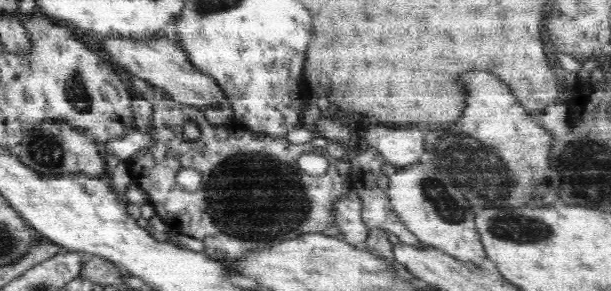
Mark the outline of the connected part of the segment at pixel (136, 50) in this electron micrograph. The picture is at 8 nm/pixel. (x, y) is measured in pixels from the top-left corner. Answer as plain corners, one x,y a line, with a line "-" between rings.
160,35
152,39
142,40
128,40
126,37
116,36
116,38
106,40
104,50
108,56
111,56
111,60
124,68
124,71
128,72
130,76
133,75
148,82
148,84
156,85
167,92
172,100
189,104
200,110
212,106
214,103
230,102
216,80
209,74
197,70
186,49
170,35

